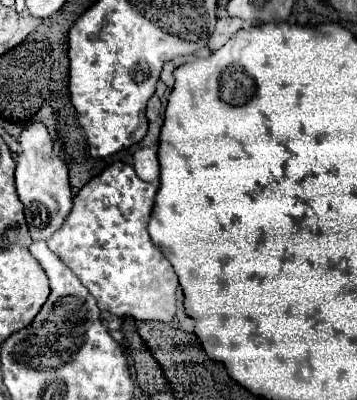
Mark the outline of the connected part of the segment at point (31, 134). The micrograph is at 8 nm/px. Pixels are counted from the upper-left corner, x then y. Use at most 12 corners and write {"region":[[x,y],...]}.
{"region":[[41,122],[19,138],[29,236],[49,240],[73,206],[69,170]]}

